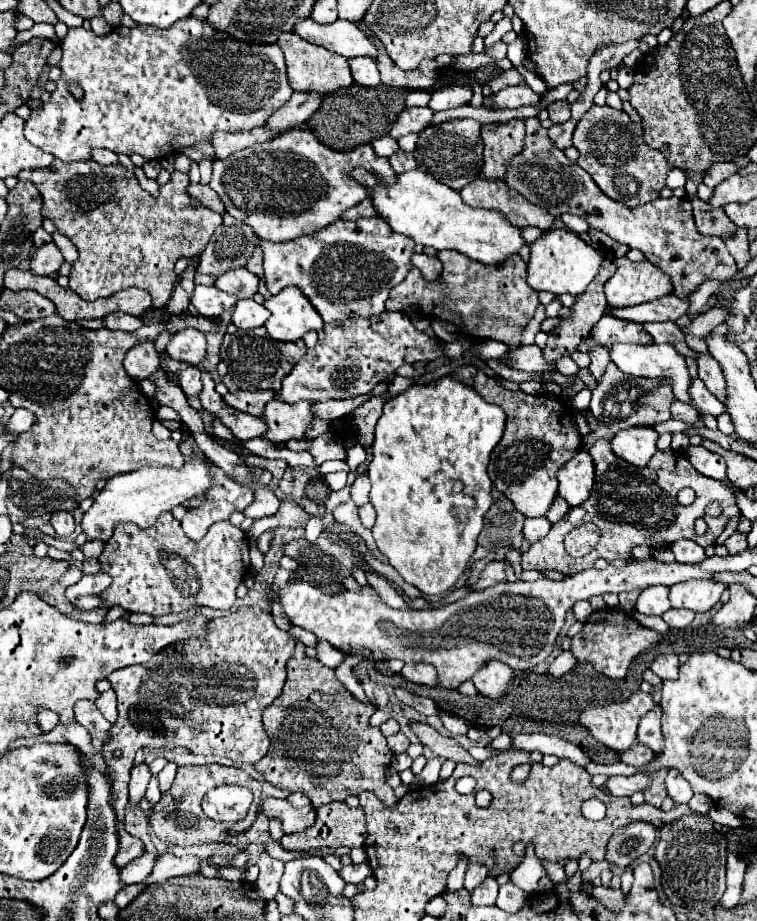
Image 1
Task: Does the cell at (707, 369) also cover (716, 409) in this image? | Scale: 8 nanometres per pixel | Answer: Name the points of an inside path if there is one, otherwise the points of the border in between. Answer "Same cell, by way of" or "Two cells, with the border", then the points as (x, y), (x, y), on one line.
Two cells, with the border (697, 378), (700, 378), (704, 382), (704, 385), (708, 388), (708, 391), (711, 391), (714, 395), (716, 395), (716, 397), (722, 403), (725, 403)

